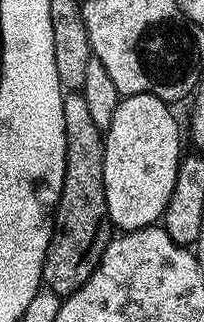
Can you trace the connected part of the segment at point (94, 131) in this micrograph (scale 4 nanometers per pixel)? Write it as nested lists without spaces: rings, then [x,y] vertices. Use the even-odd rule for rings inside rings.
[[[67,92],[63,95],[65,108],[65,136],[67,159],[65,180],[61,188],[59,205],[55,207],[55,230],[43,265],[43,286],[60,296],[77,292],[85,280],[97,268],[107,243],[113,237],[111,218],[107,215],[105,200],[105,148],[104,131],[93,124],[89,104],[85,104],[82,92]]]

